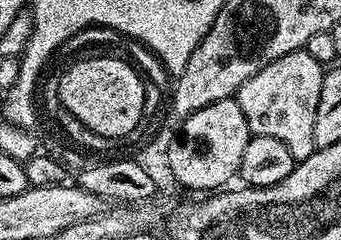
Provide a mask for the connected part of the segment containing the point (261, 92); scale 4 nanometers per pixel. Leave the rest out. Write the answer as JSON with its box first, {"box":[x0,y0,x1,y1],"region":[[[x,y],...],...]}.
{"box":[237,50,324,162],"region":[[[305,50],[290,52],[257,70],[249,82],[245,82],[239,88],[237,99],[241,106],[241,114],[245,114],[245,122],[249,122],[249,130],[252,136],[268,136],[277,138],[277,142],[285,142],[289,146],[289,154],[293,154],[296,162],[309,158],[315,153],[313,142],[313,121],[317,119],[317,102],[321,99],[321,82],[323,81],[324,65],[313,58]]]}

